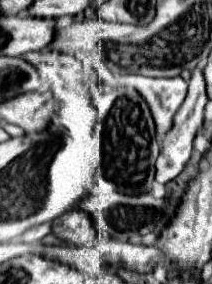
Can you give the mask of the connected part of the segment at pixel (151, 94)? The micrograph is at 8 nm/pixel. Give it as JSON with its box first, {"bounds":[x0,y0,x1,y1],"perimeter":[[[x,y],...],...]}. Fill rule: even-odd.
{"bounds":[115,77,187,137],"perimeter":[[[121,77],[115,79],[115,85],[131,85],[135,91],[139,91],[157,123],[157,133],[163,137],[167,129],[171,127],[175,109],[183,103],[183,97],[187,95],[187,81],[183,77],[175,79],[153,79],[153,77]]]}

